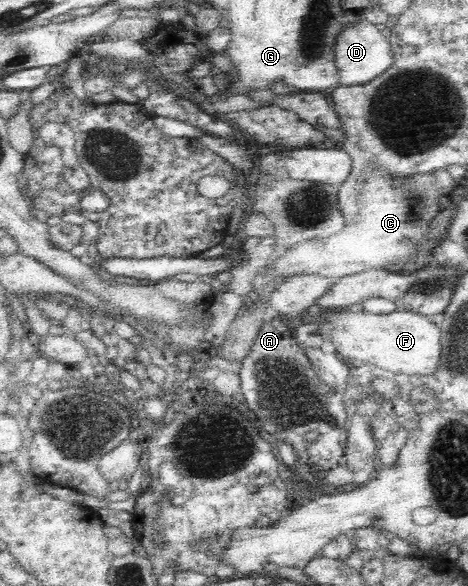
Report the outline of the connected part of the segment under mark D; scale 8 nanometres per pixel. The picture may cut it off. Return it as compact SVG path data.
M359 17L351 23L343 25L341 31L335 37L333 54L335 64L340 75L339 84L344 86L367 83L370 79L383 74L391 65L393 65L392 47L388 39L381 35L377 27Z

